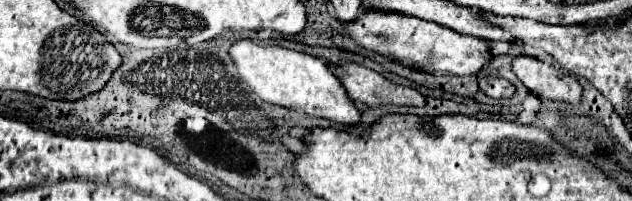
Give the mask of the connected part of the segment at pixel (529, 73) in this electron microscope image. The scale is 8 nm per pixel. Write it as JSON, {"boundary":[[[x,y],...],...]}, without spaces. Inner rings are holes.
{"boundary":[[[513,56],[511,70],[535,96],[565,102],[581,100],[581,84],[571,74],[547,62],[531,56]]]}

